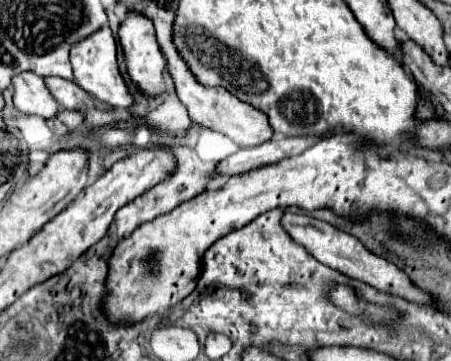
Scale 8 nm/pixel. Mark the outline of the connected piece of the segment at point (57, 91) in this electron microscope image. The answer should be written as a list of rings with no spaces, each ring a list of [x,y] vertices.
[[[47,77],[45,83],[47,83],[51,95],[61,105],[61,109],[83,111],[83,105],[85,105],[85,101],[87,101],[89,95],[79,85],[75,85],[73,81],[61,79],[61,77]]]

